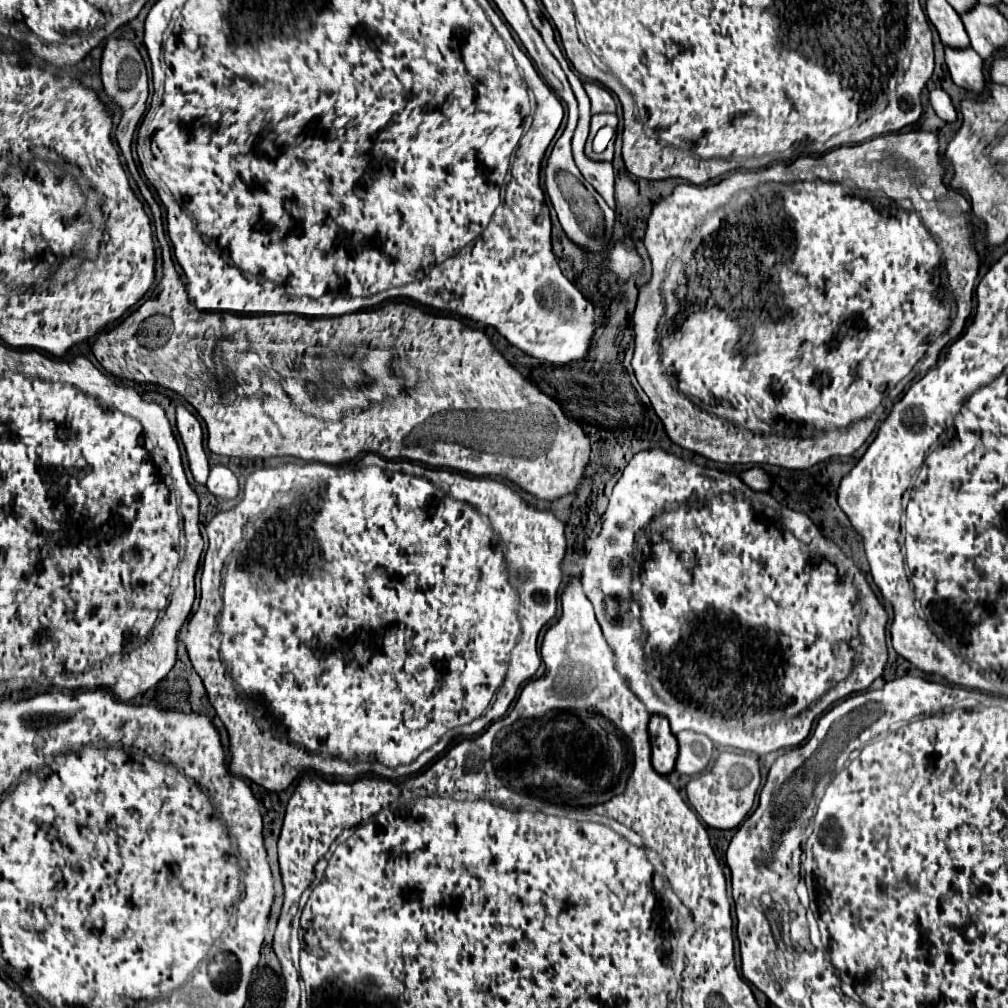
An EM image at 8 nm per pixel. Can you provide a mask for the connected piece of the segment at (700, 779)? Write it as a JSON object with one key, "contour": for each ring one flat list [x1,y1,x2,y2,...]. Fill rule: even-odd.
{"contour":[[721,752,709,770,701,772,699,776,693,776,687,782,685,790,687,790,689,804,707,826,731,830,731,828,737,828,749,814,755,794,759,790,759,784,761,784,759,762,753,754]]}

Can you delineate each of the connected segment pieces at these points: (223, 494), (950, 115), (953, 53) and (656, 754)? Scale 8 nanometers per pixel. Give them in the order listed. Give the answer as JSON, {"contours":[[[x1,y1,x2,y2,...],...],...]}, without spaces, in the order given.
{"contours":[[[223,464,211,466,207,488,211,494,215,494,219,498,235,498,239,494,239,484,237,484,235,474]],[[941,88,929,92,929,104,931,104,931,108,935,110,935,114,937,114,941,120,945,120,945,122,955,122,957,112,955,112,955,108,953,108,951,98,949,98,947,92,943,92]],[[945,46,945,64,957,86,979,92,985,86,983,60,973,48,949,48]],[[651,716,649,720,649,740,651,740,651,762,659,774,669,774,677,760,677,740,669,728,665,716]]]}

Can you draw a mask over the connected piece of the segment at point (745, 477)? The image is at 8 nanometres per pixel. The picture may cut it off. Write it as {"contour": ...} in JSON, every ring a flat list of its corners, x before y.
{"contour":[[761,468,745,470,745,472,741,472,741,474,739,474,739,478,741,478,741,482,745,482,751,490,757,490,757,492,767,490,767,488,771,486,771,484,769,484,769,476,767,476]]}

